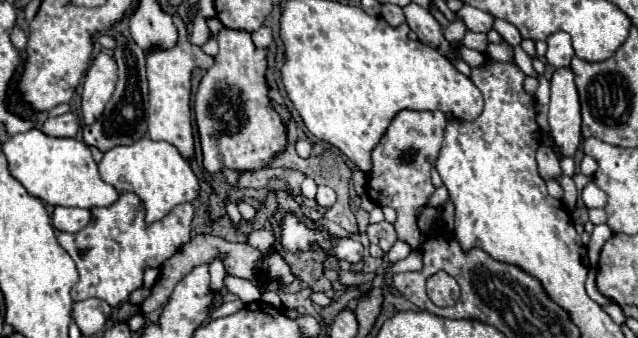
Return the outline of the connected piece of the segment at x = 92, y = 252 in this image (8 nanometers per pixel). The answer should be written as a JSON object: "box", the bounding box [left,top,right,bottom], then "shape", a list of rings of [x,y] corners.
{"box":[58,193,194,307],"shape":[[[122,193],[120,199],[110,207],[104,207],[104,209],[94,207],[92,209],[92,221],[82,231],[78,231],[78,233],[58,233],[58,243],[74,259],[74,263],[78,267],[78,275],[80,275],[78,283],[72,287],[72,299],[82,301],[82,299],[88,299],[88,297],[98,297],[98,299],[104,299],[106,303],[110,303],[112,307],[124,303],[130,297],[130,293],[142,285],[142,273],[144,273],[146,267],[160,267],[182,245],[186,245],[190,241],[192,213],[194,213],[192,205],[182,203],[182,205],[176,205],[160,221],[154,221],[152,225],[148,225],[146,219],[144,219],[146,217],[144,205],[142,205],[142,201],[136,193]]]}

